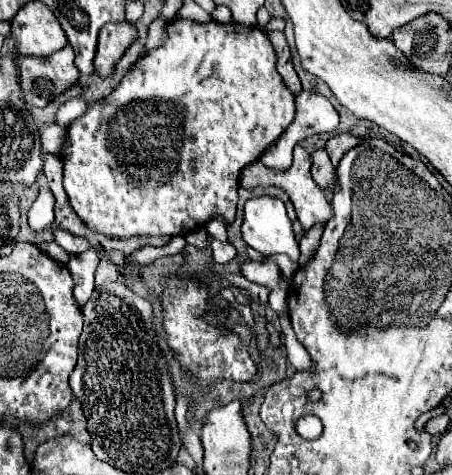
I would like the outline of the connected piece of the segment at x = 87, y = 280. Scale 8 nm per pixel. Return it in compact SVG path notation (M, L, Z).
M84 251L84 253L70 257L68 269L70 269L72 279L76 283L74 299L80 307L90 299L90 295L94 291L94 273L96 273L98 263L100 263L100 259L94 251Z

